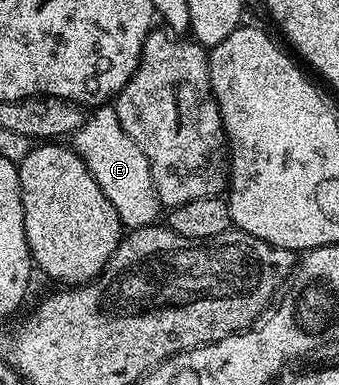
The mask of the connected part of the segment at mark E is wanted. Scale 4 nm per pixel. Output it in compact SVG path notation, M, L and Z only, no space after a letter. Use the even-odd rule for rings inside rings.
M98 106L94 112L85 117L82 125L72 137L72 147L77 152L84 166L96 178L96 186L104 190L104 198L112 202L116 214L120 218L123 229L149 228L154 220L163 215L164 205L158 200L156 186L152 182L152 170L148 166L148 158L132 138L120 126L120 118L113 107Z

